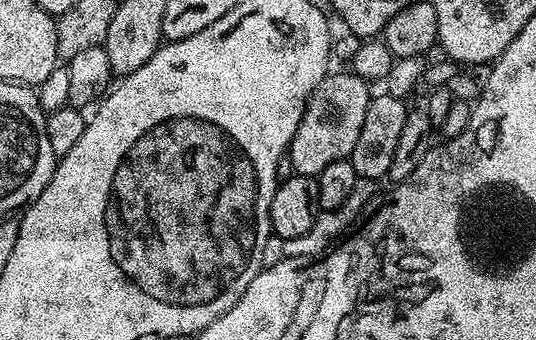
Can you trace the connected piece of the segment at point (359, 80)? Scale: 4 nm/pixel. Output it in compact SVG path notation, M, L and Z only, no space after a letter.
M327 73L313 92L306 111L296 128L296 136L290 141L289 156L295 174L316 176L341 158L350 158L360 130L364 127L365 113L368 112L372 90L365 78L356 73Z

